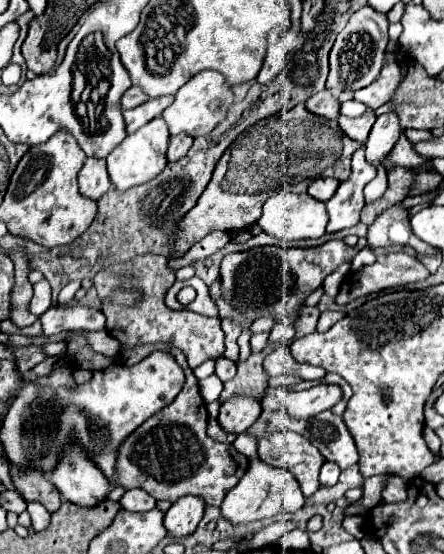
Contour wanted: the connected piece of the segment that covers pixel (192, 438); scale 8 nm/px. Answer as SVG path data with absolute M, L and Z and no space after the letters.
M158 342L158 344L122 348L120 356L124 364L136 364L138 360L144 360L150 352L156 350L164 350L174 356L178 366L186 374L186 384L180 396L176 396L174 404L156 412L140 428L136 428L130 438L126 438L118 454L118 472L114 474L114 480L118 480L126 488L142 488L148 494L152 494L156 500L176 502L186 494L196 494L202 496L206 504L220 506L226 492L232 490L244 476L248 468L248 458L240 454L232 444L216 442L206 434L206 422L208 422L206 404L198 392L198 380L192 368L188 366L184 352L180 352L172 344Z

